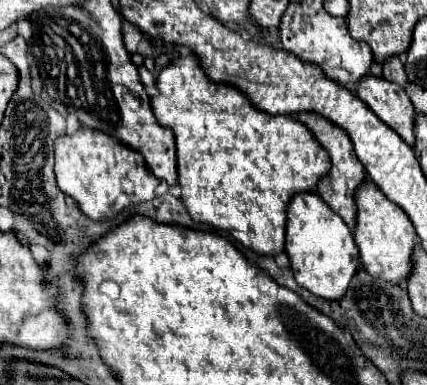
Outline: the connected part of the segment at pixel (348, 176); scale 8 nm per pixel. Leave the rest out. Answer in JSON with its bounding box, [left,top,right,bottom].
[297,112,365,230]

